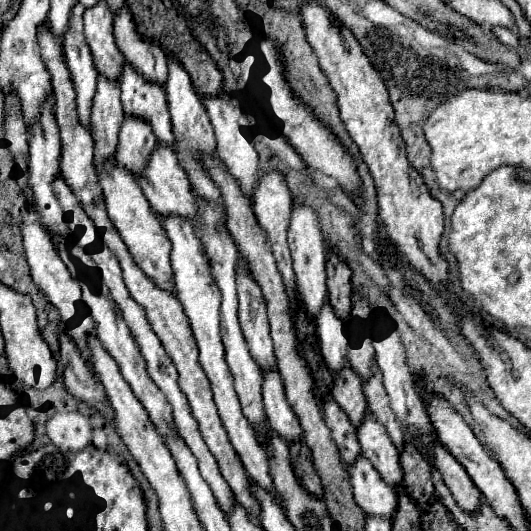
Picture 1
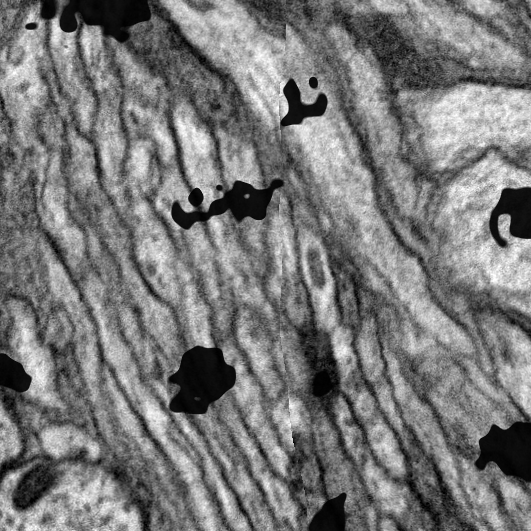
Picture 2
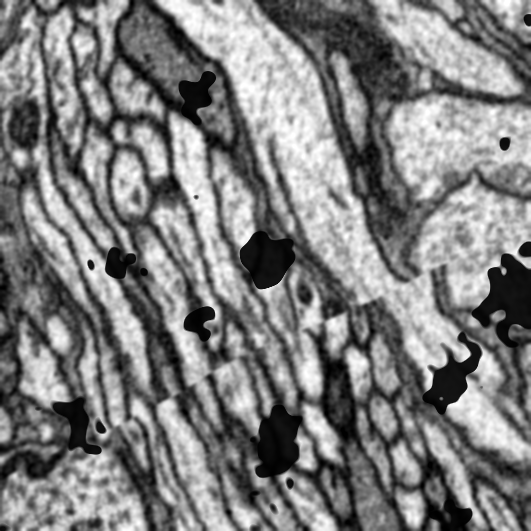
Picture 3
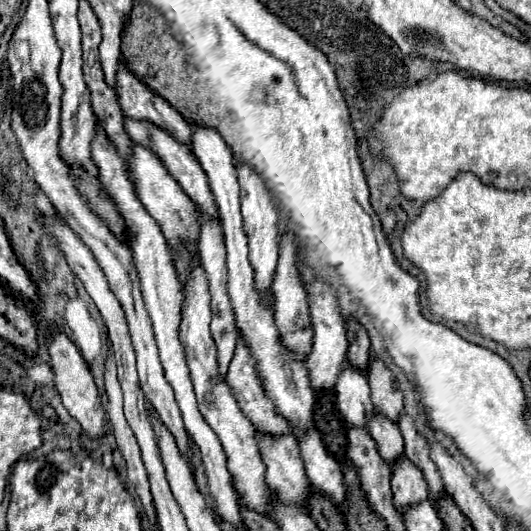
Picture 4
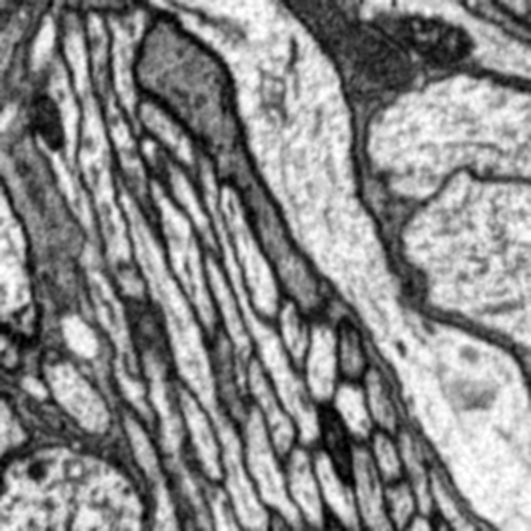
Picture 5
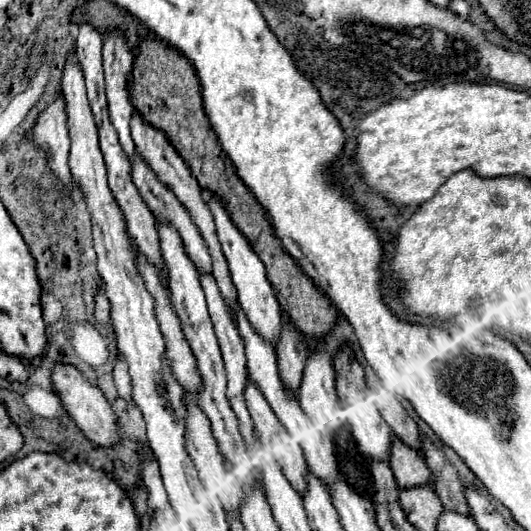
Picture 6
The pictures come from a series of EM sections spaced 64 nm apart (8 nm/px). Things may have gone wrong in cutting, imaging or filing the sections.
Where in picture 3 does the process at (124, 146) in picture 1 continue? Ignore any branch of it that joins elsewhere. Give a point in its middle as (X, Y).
(131, 192)

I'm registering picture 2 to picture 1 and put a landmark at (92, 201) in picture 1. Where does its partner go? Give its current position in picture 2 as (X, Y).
(96, 207)

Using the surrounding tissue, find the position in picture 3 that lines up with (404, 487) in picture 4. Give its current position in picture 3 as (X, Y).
(407, 477)

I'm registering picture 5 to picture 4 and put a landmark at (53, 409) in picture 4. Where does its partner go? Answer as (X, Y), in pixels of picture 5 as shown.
(35, 407)

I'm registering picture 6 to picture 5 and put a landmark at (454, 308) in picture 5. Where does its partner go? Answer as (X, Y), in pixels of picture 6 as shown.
(441, 310)

